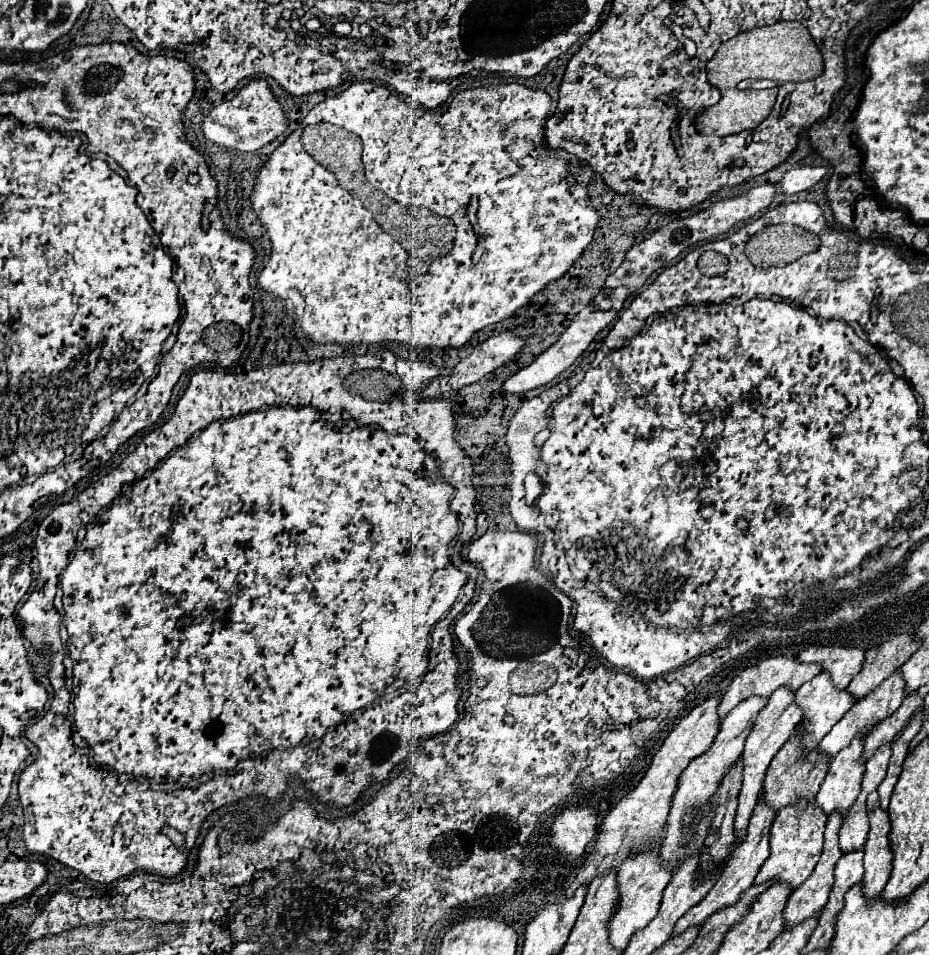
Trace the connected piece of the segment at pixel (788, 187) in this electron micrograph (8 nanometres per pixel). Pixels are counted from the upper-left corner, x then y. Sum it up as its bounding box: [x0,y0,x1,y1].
[780,167,826,195]

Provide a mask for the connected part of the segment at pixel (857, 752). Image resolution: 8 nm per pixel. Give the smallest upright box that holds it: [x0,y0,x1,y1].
[814,739,864,817]

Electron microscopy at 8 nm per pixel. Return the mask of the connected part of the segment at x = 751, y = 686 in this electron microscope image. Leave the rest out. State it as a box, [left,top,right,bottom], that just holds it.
[718,657,822,721]

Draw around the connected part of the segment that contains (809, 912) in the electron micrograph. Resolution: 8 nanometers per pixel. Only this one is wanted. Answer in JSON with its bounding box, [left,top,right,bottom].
[782,813,842,927]

